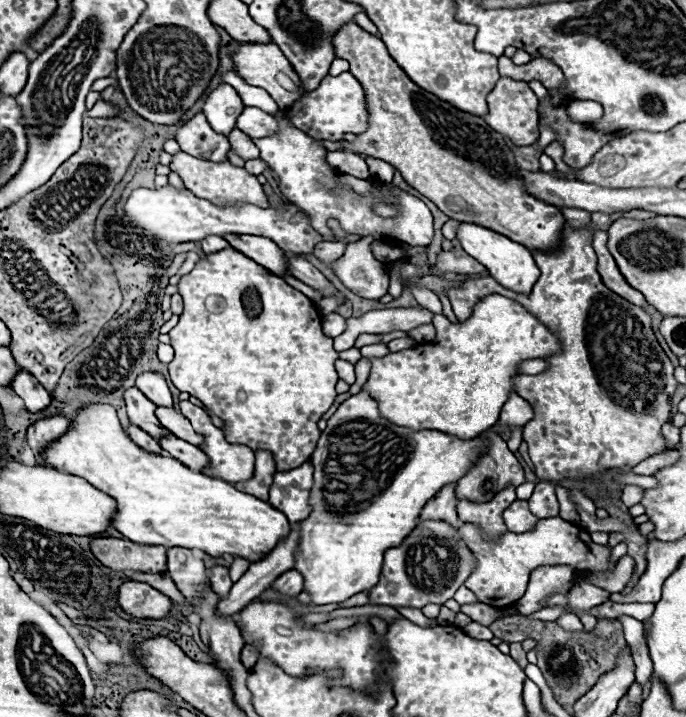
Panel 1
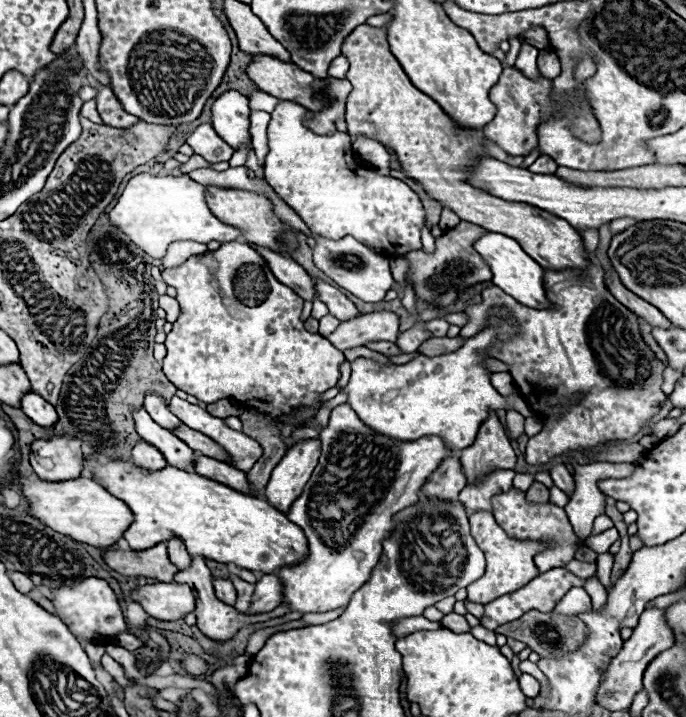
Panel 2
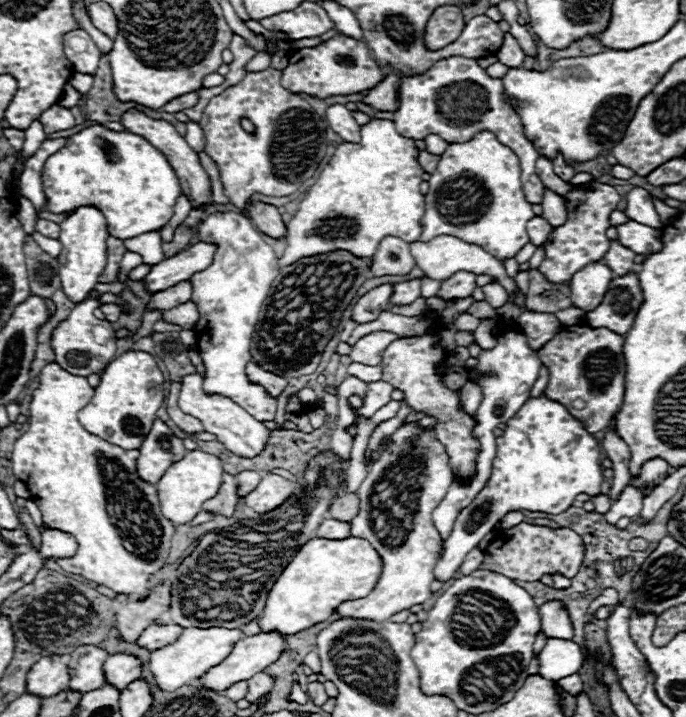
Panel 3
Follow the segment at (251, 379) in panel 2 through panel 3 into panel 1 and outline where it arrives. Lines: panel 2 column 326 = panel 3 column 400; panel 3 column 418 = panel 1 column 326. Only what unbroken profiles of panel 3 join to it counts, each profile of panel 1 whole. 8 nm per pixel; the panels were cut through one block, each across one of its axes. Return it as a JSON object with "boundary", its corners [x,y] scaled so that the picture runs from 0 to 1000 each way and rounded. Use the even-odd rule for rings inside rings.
{"boundary":[[[329,346],[329,349],[321,349],[315,354],[303,354],[300,363],[292,363],[277,382],[262,388],[259,407],[268,416],[268,435],[262,438],[262,449],[248,460],[248,471],[251,471],[248,480],[254,485],[254,502],[245,508],[245,519],[248,519],[251,536],[262,547],[274,547],[277,552],[294,558],[294,563],[306,575],[312,575],[315,580],[321,580],[327,586],[324,600],[327,600],[332,616],[350,616],[350,619],[367,625],[370,630],[373,628],[394,628],[405,656],[426,656],[426,650],[440,650],[443,642],[449,644],[449,639],[455,636],[461,616],[466,611],[464,586],[484,566],[484,561],[490,555],[487,538],[493,533],[493,522],[487,516],[487,505],[493,502],[493,491],[484,485],[484,471],[478,471],[469,463],[469,441],[466,441],[461,424],[452,416],[446,416],[437,404],[429,404],[423,396],[417,396],[408,385],[397,382],[394,377],[388,377],[385,371],[359,360],[353,351],[347,351],[341,346]]]}

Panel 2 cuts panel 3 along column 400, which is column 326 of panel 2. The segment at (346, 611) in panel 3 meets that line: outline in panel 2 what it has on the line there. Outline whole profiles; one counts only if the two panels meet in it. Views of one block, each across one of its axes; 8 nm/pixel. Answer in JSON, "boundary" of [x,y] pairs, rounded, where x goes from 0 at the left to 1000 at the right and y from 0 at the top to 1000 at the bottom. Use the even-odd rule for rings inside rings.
{"boundary":[[[496,563],[484,572],[481,589],[466,600],[464,614],[466,644],[440,692],[420,714],[420,722],[434,731],[449,750],[449,775],[429,789],[414,789],[414,795],[405,795],[405,803],[414,812],[414,840],[423,842],[426,851],[443,856],[487,851],[510,840],[513,828],[539,809],[542,792],[551,787],[557,773],[557,753],[563,753],[577,736],[574,720],[601,706],[601,700],[609,700],[609,689],[624,667],[636,658],[647,639],[659,636],[659,628],[641,608],[618,608],[601,616],[574,614],[534,594],[507,563]]]}

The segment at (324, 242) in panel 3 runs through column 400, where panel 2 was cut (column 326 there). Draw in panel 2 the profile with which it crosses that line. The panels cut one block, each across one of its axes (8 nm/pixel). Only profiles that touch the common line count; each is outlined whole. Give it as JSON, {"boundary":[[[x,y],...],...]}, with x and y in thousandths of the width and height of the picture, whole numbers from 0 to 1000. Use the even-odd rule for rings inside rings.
{"boundary":[[[408,142],[397,156],[385,245],[402,271],[431,293],[455,326],[481,335],[516,329],[563,357],[612,349],[612,324],[621,312],[621,296],[609,271],[577,248],[554,245],[545,237],[522,232],[507,187],[455,187],[443,176],[449,159],[446,151],[426,142]]]}

